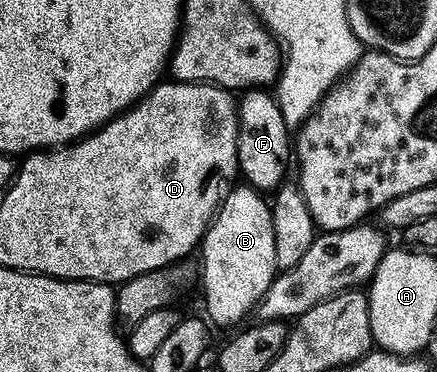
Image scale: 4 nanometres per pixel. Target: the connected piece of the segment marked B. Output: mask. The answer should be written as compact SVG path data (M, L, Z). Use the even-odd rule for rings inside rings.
M246 183L236 184L211 218L201 242L201 253L202 249L201 281L203 277L203 297L207 300L206 316L210 324L238 326L246 322L247 312L258 306L277 276L268 198Z

